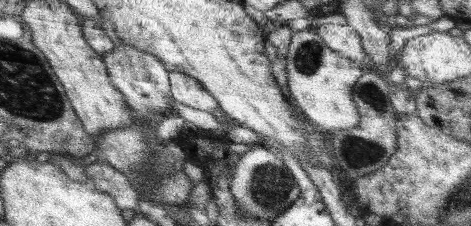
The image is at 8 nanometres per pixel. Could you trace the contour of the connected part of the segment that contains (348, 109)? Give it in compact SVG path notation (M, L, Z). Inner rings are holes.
M309 29L292 34L286 60L288 85L285 92L306 120L324 133L358 125L360 114L352 97L352 88L364 73L361 65L329 49L320 35Z

